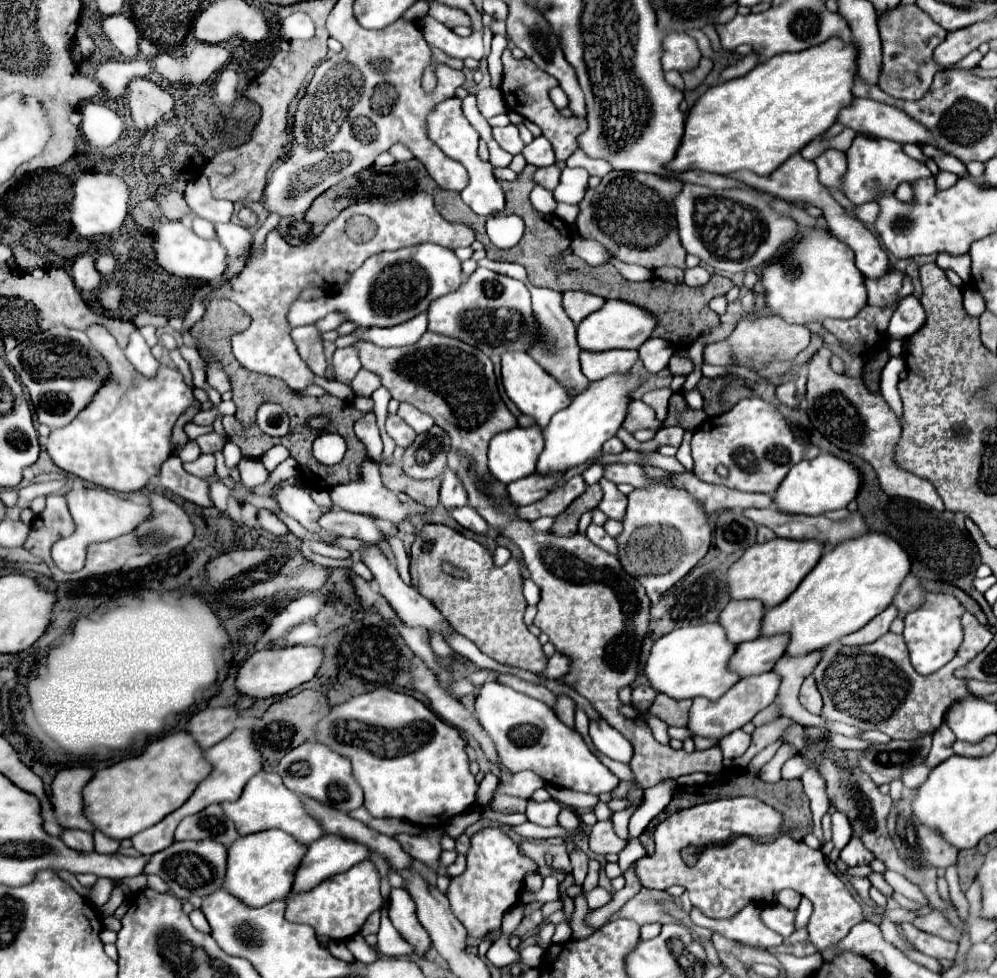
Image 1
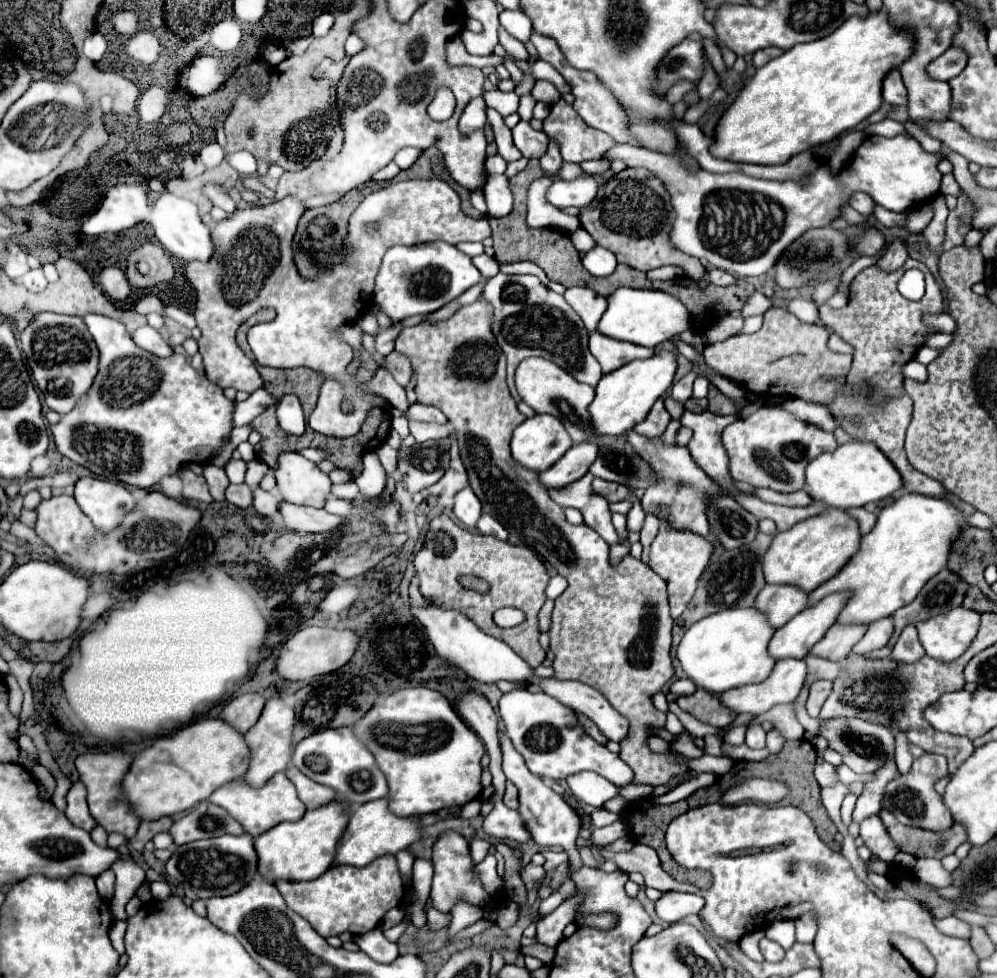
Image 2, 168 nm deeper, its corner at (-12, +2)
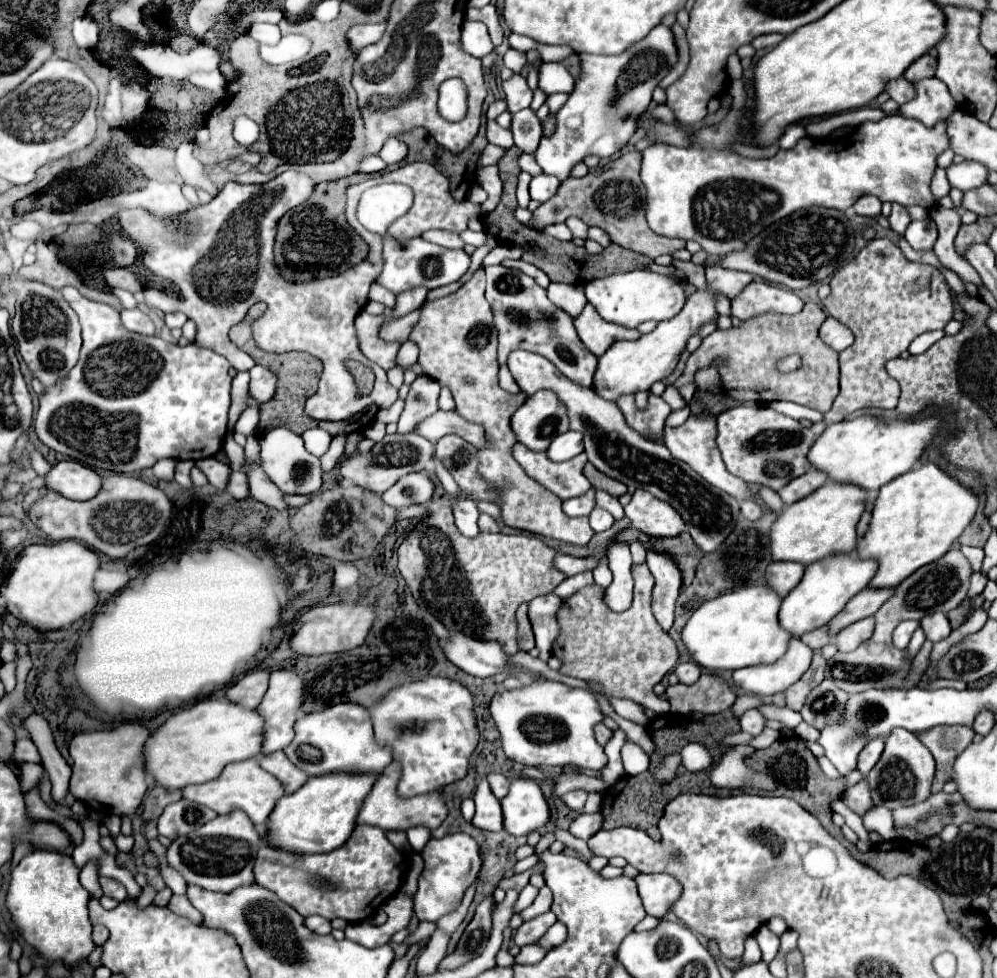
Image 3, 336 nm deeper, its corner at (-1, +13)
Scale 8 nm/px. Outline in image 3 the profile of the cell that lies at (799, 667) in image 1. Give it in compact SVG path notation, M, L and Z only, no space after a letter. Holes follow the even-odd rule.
M864 589L860 591L856 597L850 599L850 603L846 603L846 607L828 623L830 625L830 633L836 635L840 629L844 629L846 625L860 621L864 617L874 615L890 597L894 595L894 589Z

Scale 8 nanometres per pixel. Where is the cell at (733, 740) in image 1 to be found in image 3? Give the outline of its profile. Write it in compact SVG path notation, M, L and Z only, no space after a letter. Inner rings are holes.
M748 709L740 717L740 725L742 725L742 731L748 731L752 735L760 735L762 729L766 727L766 717L758 709Z

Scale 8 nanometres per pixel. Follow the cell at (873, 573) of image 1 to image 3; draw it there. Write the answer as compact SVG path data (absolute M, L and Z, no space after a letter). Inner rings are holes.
M932 461L886 483L876 499L870 529L856 547L862 559L876 559L880 563L870 587L898 587L916 569L946 555L974 519L978 503L980 499L972 489Z

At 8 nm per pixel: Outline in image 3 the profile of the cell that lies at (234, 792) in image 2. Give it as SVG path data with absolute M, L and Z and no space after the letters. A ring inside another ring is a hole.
M256 759L230 763L224 767L224 771L214 781L208 781L202 785L190 785L190 787L182 789L184 799L206 805L206 807L214 809L218 815L226 815L226 813L232 813L236 809L242 809L244 813L248 813L248 817L252 819L252 823L256 827L262 827L268 821L272 809L276 807L276 803L282 795L284 795L282 783L274 775L270 775L268 771L258 767Z

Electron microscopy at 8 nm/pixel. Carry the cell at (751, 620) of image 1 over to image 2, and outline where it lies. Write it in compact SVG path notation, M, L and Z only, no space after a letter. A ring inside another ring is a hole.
M767 584L761 594L757 594L757 602L753 604L755 610L765 614L769 626L781 628L785 626L795 614L805 610L807 594L795 586L771 586Z

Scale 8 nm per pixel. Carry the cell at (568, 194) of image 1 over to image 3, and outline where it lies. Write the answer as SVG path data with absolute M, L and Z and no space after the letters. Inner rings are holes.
M546 173L536 175L530 181L530 195L532 195L534 201L544 203L544 201L548 201L556 193L558 185L560 185L560 181L554 175L546 175Z

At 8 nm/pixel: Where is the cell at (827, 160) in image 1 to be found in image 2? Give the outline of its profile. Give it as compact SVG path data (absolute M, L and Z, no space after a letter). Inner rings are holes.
M857 192L857 194L853 194L851 198L849 198L849 204L859 212L859 214L863 214L863 216L869 216L871 212L873 212L873 200L865 194L865 192Z

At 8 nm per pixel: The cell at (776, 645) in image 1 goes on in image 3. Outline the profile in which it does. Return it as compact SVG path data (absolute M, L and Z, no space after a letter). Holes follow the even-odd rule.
M854 551L852 553L834 553L818 563L810 563L802 581L788 593L780 607L780 625L790 631L794 637L800 637L812 629L826 625L834 615L838 615L844 605L862 589L868 587L870 579L878 571L878 561L874 559L860 559Z

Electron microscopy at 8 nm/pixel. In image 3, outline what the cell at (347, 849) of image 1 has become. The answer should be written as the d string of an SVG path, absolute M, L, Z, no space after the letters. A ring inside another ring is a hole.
M392 761L390 767L386 767L386 771L382 771L382 775L378 777L378 781L372 787L370 795L362 803L362 809L360 809L360 815L358 815L358 825L368 823L368 825L382 827L384 831L406 831L406 829L416 827L416 825L426 825L430 829L440 827L440 823L448 815L444 789L436 789L436 791L422 793L422 795L416 795L416 797L400 797L398 791L396 791L400 773L402 771L400 771L398 761Z

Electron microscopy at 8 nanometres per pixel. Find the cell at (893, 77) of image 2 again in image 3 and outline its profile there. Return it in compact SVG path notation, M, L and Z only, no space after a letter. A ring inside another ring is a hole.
M904 77L890 81L890 83L886 85L886 91L890 93L890 97L892 97L898 105L904 105L904 103L912 101L912 99L914 99L914 95L916 95L914 85L912 85L912 83L908 83Z

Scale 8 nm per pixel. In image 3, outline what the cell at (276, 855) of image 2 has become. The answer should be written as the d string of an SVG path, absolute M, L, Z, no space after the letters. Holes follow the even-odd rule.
M322 775L310 777L296 793L284 795L266 823L266 839L278 849L304 853L326 853L342 847L356 827L362 801L374 787L378 775Z

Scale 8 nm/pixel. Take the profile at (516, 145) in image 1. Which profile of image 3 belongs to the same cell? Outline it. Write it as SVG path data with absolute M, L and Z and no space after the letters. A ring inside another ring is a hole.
M522 109L512 115L512 135L514 145L520 147L524 153L534 153L538 149L542 127L532 109Z

